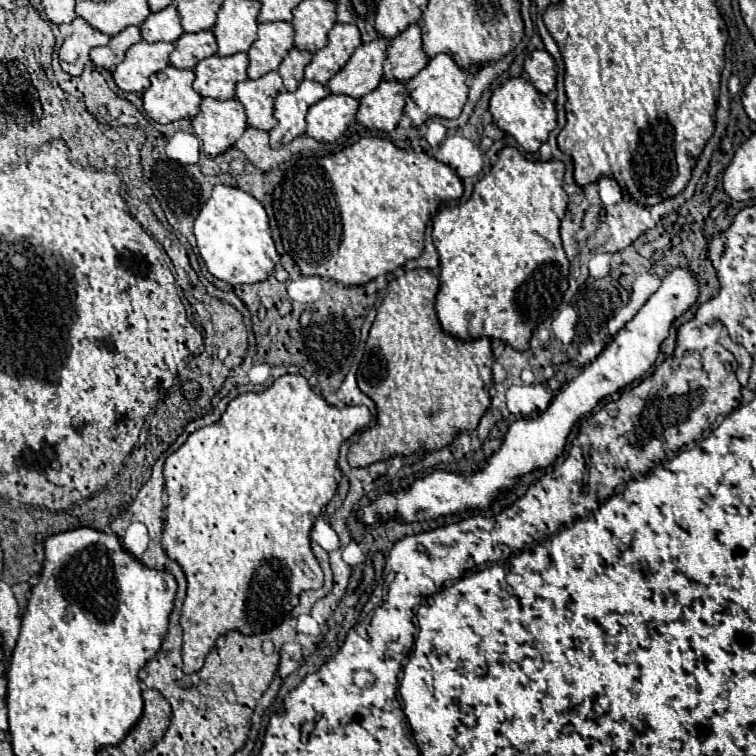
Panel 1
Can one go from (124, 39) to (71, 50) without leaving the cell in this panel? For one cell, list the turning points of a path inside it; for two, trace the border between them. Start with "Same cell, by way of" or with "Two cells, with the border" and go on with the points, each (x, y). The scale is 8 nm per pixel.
Two cells, with the border (91, 63), (90, 49), (93, 49), (94, 47), (108, 45), (111, 38)

